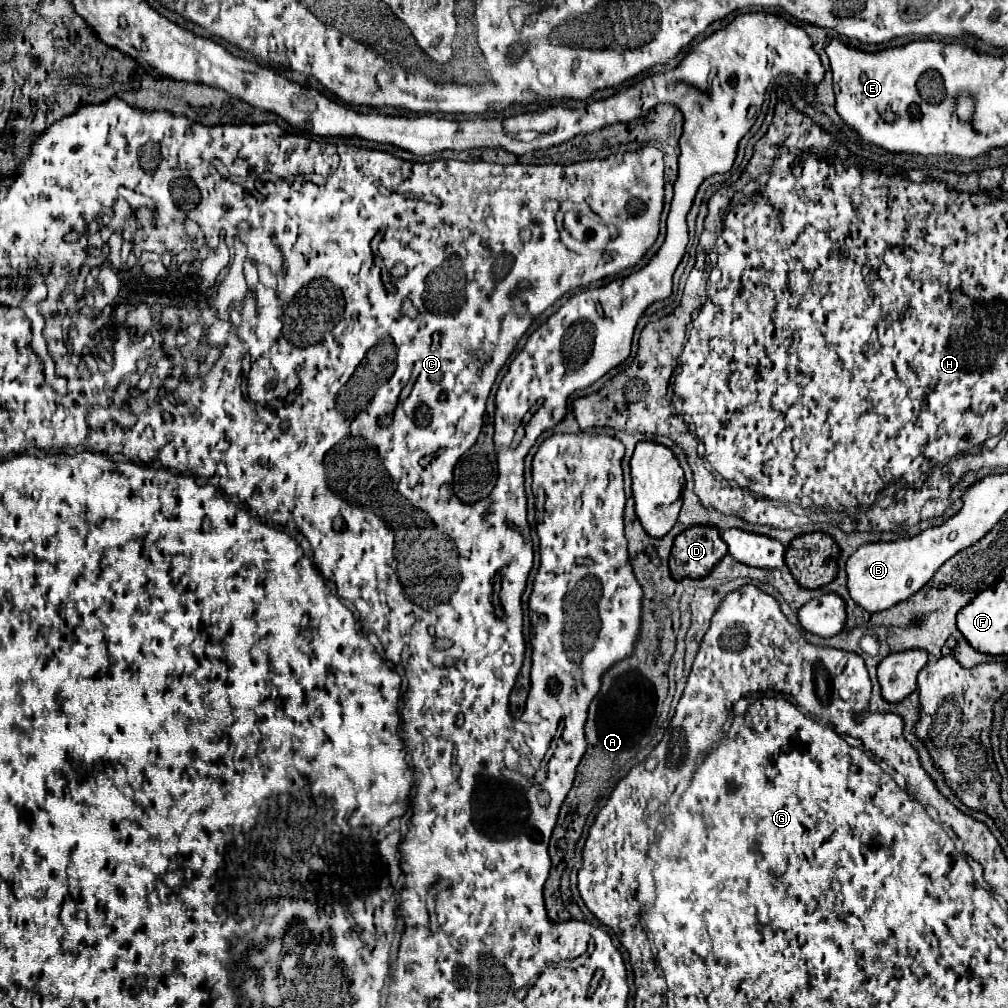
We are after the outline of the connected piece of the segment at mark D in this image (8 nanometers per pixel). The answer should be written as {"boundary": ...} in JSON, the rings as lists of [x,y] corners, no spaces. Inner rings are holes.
{"boundary":[[[693,526],[687,528],[685,532],[681,532],[675,538],[673,550],[671,550],[671,560],[669,560],[669,568],[671,568],[671,576],[675,580],[681,578],[705,578],[713,566],[725,556],[725,542],[721,540],[721,532],[713,526]]]}

